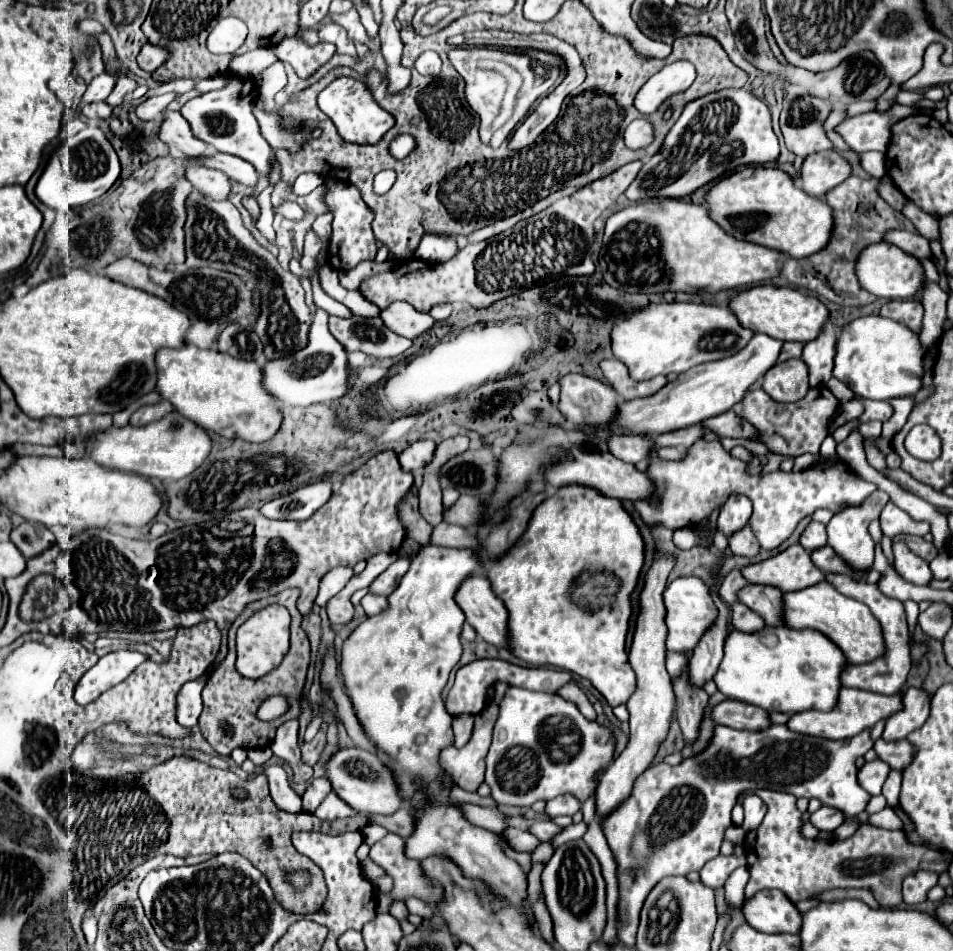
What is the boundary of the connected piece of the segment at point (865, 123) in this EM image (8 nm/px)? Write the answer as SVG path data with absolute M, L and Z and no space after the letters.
M896 104L894 112L888 110L888 114L866 112L852 118L844 118L834 130L842 136L848 148L852 148L854 152L868 152L868 150L886 152L888 138L890 138L890 124L914 112L916 108L912 106Z

